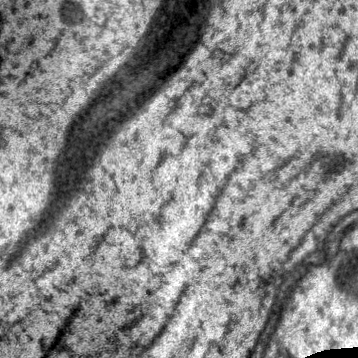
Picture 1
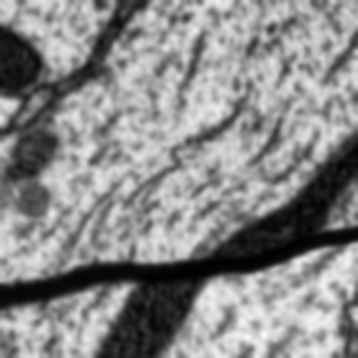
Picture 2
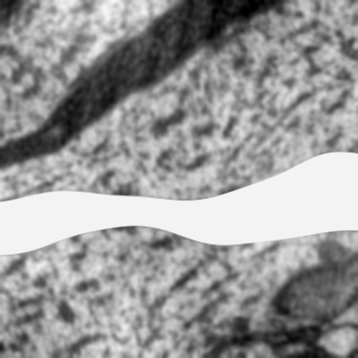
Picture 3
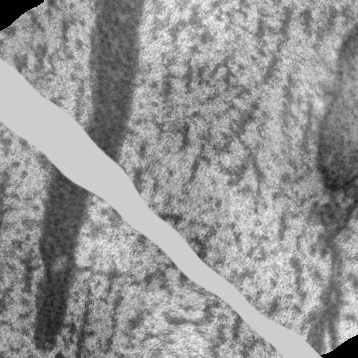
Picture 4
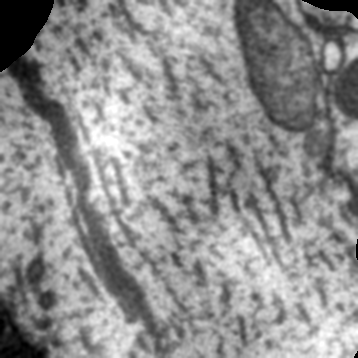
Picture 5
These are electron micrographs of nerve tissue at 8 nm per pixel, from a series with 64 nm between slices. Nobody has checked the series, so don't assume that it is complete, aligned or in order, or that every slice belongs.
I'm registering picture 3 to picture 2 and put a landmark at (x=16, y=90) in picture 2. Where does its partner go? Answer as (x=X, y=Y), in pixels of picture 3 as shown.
(x=316, y=355)

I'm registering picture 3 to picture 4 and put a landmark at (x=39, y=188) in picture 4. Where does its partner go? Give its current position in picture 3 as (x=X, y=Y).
(x=101, y=52)

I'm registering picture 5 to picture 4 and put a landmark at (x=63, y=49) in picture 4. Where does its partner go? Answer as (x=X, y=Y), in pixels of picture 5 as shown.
(x=19, y=154)

